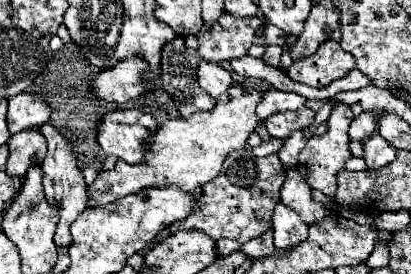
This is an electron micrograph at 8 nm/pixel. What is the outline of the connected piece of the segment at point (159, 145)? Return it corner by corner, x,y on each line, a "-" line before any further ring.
237,85
227,89
211,111
193,113
187,119
157,123
157,131
147,139
147,155
143,163
129,165
117,159
111,171
99,171
93,185
87,187
87,207
103,207
123,195
159,185
177,185
181,191
193,193
197,187
219,175
219,167
231,149
247,147
249,133
253,133
261,123
261,119
255,115
259,99
261,91

